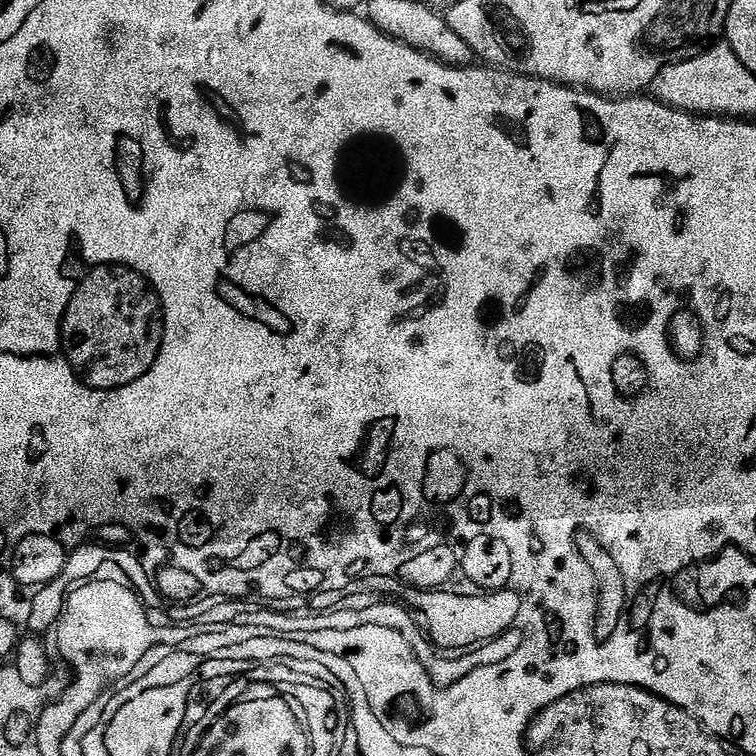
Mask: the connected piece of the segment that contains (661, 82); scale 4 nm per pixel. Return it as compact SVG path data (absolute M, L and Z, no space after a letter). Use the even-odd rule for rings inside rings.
M716 42L689 60L666 65L658 78L654 78L650 92L655 99L679 112L698 116L748 118L752 112L752 84L754 78L750 70L742 66L733 48L727 42Z

